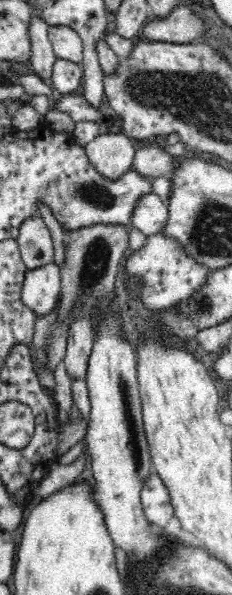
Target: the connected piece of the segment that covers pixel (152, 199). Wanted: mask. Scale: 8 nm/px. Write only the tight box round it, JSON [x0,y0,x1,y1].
[132,195,169,237]

